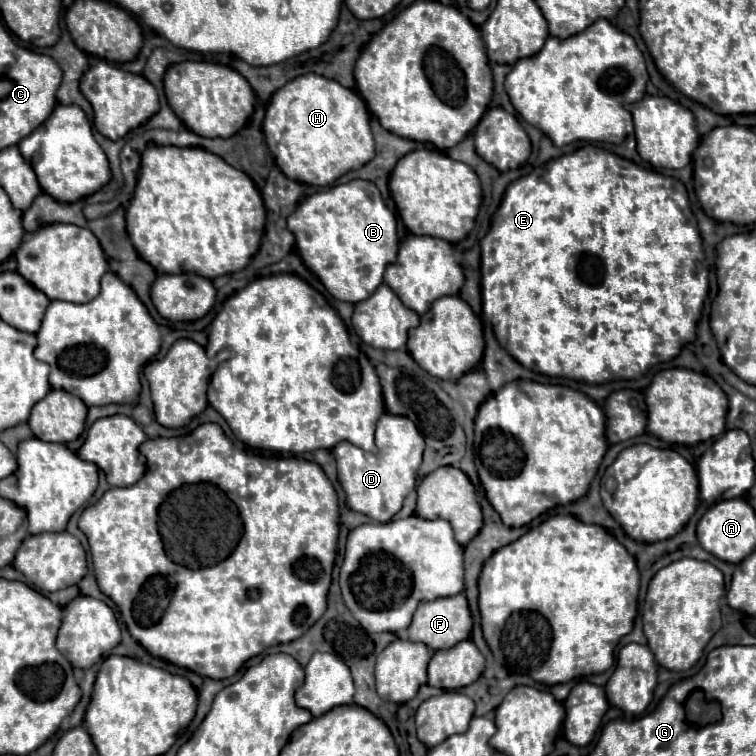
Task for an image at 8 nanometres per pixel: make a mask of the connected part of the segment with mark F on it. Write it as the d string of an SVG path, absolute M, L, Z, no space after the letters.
M456 594L448 598L436 598L432 602L420 602L418 610L414 612L412 624L408 628L408 638L426 644L432 650L440 650L466 640L470 636L470 630L472 630L472 618L470 618L466 596Z

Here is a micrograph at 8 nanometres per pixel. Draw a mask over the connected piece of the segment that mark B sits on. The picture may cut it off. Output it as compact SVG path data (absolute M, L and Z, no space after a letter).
M350 180L308 196L290 214L288 230L296 238L304 264L342 302L356 304L368 298L382 284L384 268L398 252L396 215L384 204L376 184L368 180Z

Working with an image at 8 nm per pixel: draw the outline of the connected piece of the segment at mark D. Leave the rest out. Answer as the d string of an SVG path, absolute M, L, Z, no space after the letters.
M384 412L376 426L376 446L378 454L370 454L350 442L340 442L334 446L332 454L336 458L338 480L346 492L348 506L378 522L388 522L402 508L408 492L416 488L416 470L422 462L424 438L410 418Z

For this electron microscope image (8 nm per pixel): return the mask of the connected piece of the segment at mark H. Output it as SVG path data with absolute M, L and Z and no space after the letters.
M314 72L290 80L272 96L262 128L280 170L304 184L328 186L374 156L366 102L354 90Z

